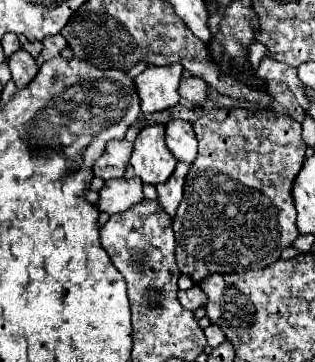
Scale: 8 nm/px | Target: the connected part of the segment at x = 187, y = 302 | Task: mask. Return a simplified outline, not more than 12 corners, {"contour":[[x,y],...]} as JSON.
{"contour":[[199,285],[179,291],[185,309],[197,311],[207,305],[207,295]]}

